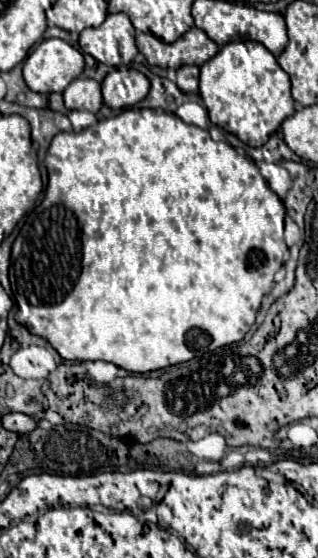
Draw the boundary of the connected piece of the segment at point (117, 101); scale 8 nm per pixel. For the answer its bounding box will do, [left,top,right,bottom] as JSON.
[102,67,150,109]

